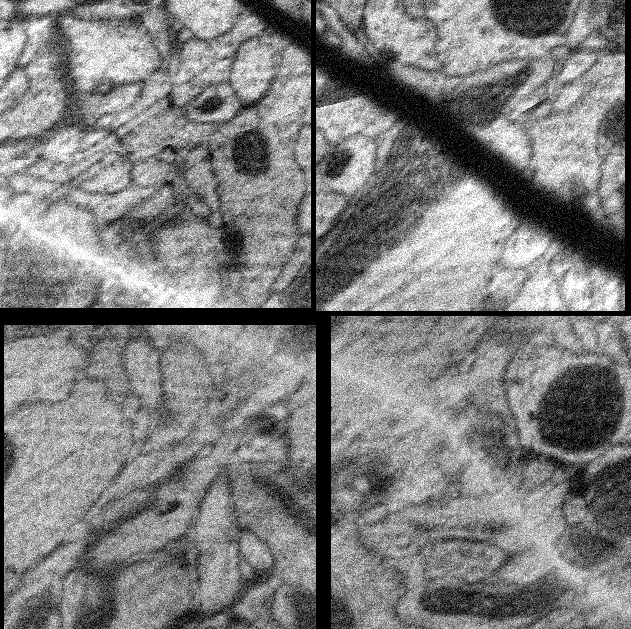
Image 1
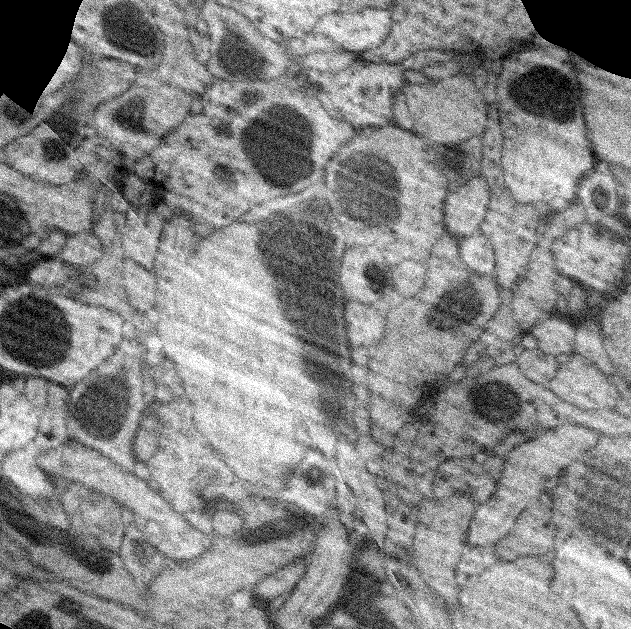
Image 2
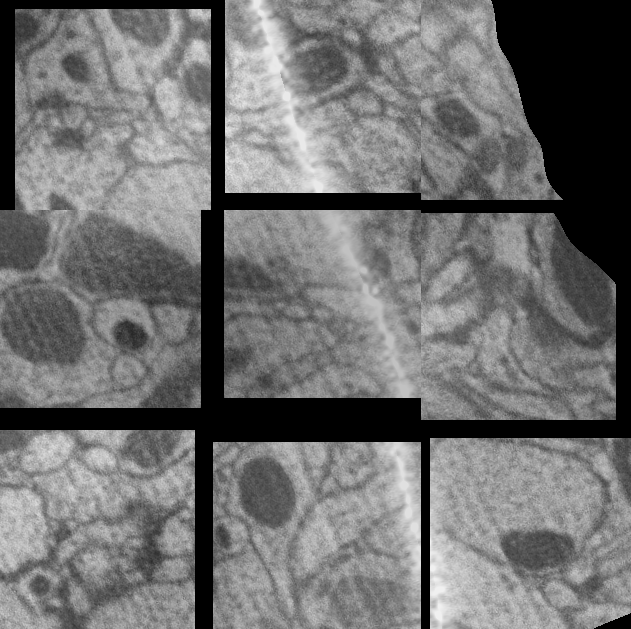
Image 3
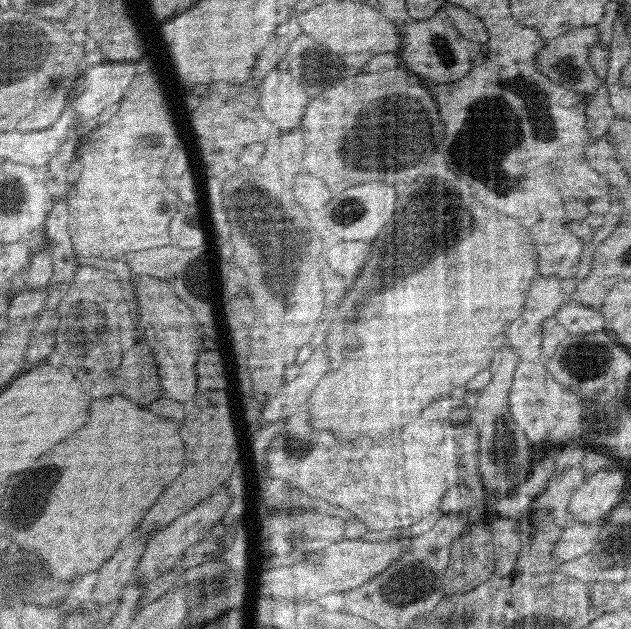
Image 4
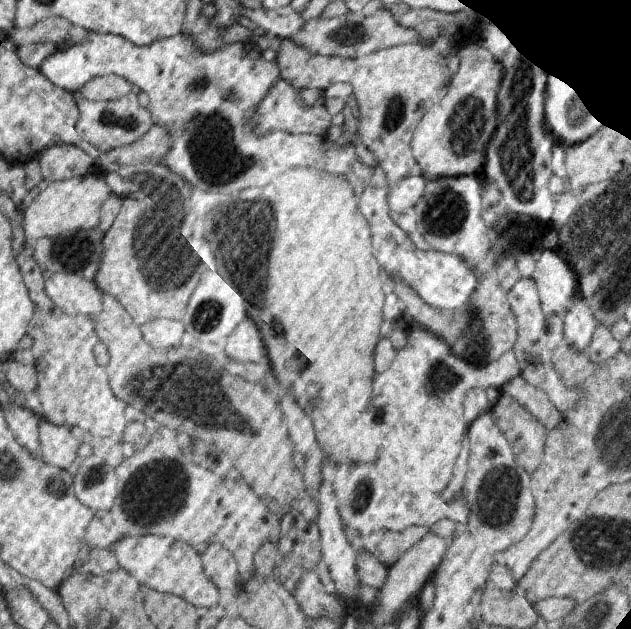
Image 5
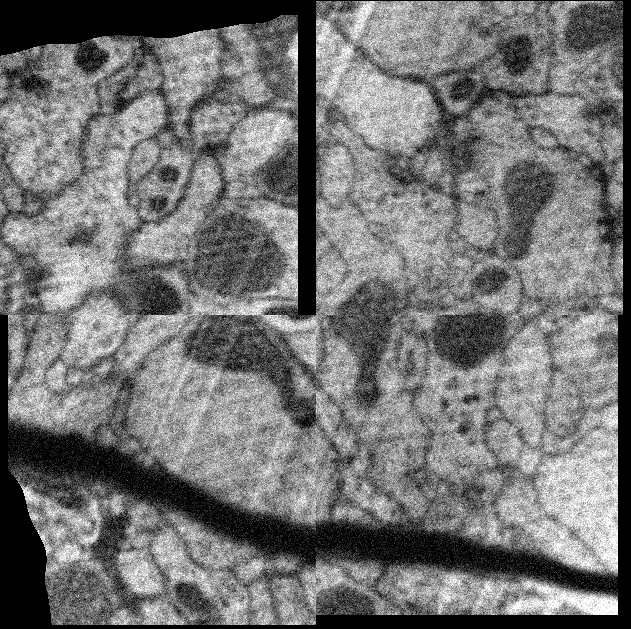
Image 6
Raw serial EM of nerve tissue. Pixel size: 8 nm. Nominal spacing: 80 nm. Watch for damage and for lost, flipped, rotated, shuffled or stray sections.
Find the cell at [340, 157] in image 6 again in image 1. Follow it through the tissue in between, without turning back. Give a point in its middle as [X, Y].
[251, 75]

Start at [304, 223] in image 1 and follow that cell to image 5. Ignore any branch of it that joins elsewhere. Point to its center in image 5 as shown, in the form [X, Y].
[246, 341]

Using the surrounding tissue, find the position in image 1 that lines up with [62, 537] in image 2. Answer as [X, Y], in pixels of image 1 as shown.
[476, 599]

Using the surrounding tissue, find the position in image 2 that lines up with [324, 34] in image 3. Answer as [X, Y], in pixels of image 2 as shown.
[70, 410]

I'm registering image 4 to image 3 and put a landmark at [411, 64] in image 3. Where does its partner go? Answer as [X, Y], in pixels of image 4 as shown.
[476, 546]

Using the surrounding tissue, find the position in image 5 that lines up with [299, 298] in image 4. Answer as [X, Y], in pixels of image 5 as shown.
[241, 410]

